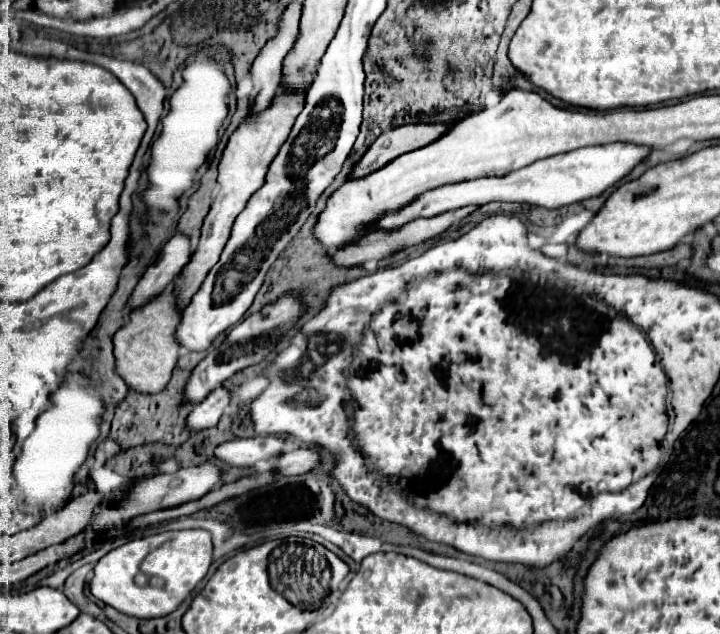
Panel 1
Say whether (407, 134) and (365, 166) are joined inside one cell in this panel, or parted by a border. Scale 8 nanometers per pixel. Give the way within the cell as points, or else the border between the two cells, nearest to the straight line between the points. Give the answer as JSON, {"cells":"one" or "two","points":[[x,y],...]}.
{"cells":"one","points":[[387,152],[375,152]]}

